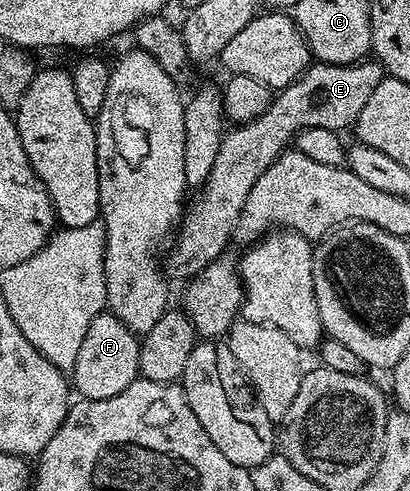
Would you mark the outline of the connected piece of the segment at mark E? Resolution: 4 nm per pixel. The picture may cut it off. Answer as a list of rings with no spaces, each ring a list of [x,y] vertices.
[[[373,58],[357,64],[311,63],[297,80],[271,99],[264,115],[239,123],[231,127],[234,128],[231,132],[229,129],[223,135],[212,170],[201,186],[202,197],[189,201],[176,228],[174,249],[173,244],[169,249],[170,268],[182,282],[198,276],[209,264],[223,257],[222,250],[229,242],[230,235],[235,235],[244,202],[248,200],[256,178],[260,178],[270,163],[282,155],[289,145],[286,143],[289,140],[291,143],[295,134],[312,126],[324,126],[324,130],[337,133],[341,133],[342,128],[349,129],[383,75],[382,65]]]

